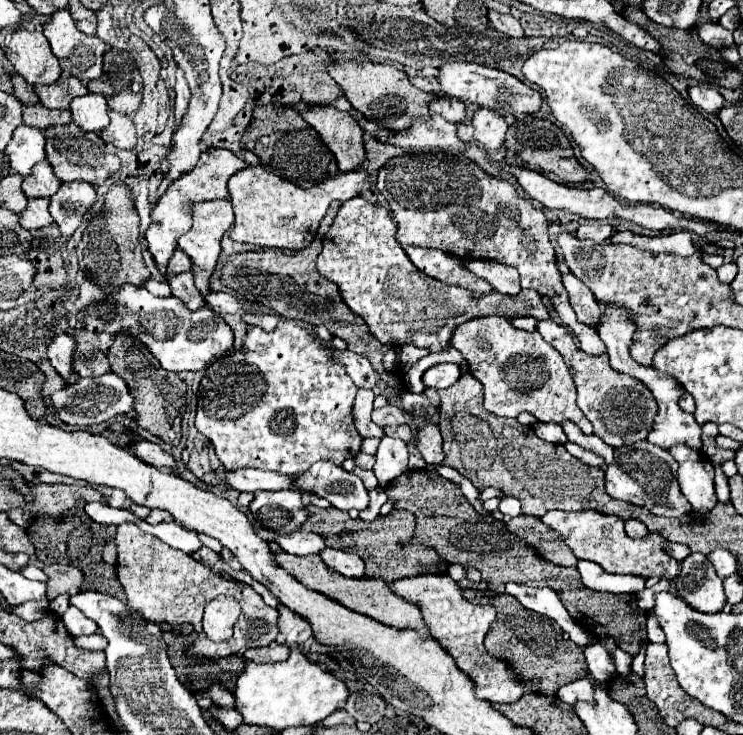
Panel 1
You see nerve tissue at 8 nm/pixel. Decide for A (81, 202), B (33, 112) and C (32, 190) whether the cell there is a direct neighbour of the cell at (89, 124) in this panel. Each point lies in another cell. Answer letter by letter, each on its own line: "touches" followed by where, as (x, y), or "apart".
A: apart
B: touches (71, 114)
C: apart

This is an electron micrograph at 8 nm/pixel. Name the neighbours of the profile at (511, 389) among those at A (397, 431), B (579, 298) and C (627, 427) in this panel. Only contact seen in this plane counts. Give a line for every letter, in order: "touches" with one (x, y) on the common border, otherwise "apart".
A: apart
B: apart
C: touches (571, 377)

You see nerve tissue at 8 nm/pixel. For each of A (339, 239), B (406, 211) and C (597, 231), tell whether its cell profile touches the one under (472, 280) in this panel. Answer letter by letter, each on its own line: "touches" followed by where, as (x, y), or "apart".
A: touches (439, 280)
B: touches (433, 248)
C: apart

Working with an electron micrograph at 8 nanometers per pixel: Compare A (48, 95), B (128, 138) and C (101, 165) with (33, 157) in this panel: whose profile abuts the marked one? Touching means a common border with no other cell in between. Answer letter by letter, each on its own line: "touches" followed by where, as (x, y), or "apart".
A: apart
B: apart
C: touches (45, 145)

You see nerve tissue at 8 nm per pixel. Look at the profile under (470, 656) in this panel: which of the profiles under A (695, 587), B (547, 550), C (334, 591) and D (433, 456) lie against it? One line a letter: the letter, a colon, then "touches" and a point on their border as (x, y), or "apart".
A: apart
B: apart
C: touches (412, 602)
D: apart

